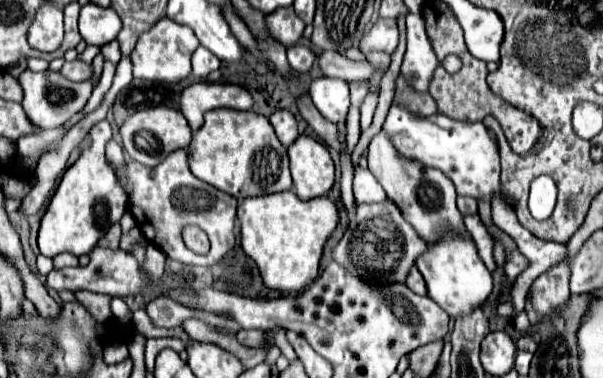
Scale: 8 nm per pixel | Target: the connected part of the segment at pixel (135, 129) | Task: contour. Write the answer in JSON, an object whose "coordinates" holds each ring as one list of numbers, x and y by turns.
{"coordinates":[[158,105,156,108,146,108,136,114,132,114,122,126,120,126,120,136,124,150,140,164,144,166,156,166,160,164,170,152,178,148,188,148,192,130,188,126,188,120,182,116,178,110,170,110,168,106]]}

